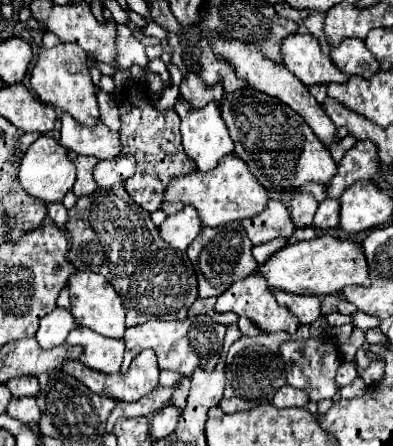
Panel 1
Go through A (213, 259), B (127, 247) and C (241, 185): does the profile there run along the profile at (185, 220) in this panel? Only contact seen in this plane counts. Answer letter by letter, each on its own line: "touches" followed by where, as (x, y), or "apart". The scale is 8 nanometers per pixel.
A: touches (194, 239)
B: touches (167, 242)
C: touches (196, 213)

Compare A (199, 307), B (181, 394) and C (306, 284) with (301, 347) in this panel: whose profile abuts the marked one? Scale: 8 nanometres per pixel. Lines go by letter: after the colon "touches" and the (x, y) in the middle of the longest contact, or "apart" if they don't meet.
A: apart
B: apart
C: apart

